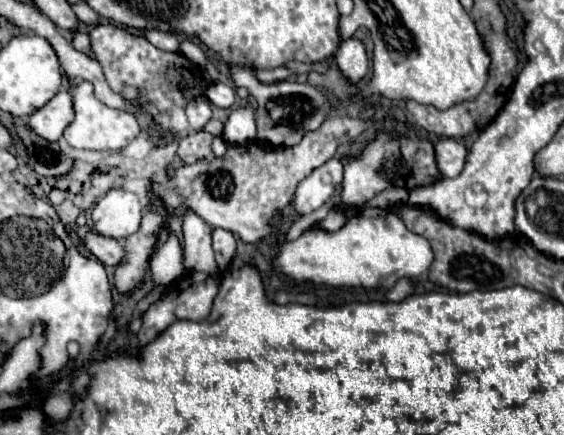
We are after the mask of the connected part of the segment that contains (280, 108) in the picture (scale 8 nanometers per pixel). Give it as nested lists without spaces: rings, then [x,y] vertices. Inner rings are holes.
[[[230,66],[230,74],[234,78],[236,86],[246,86],[250,96],[258,102],[256,108],[256,140],[270,146],[270,148],[290,148],[296,146],[306,132],[314,132],[322,126],[322,122],[328,118],[330,100],[324,96],[324,92],[310,84],[300,82],[278,82],[278,84],[262,84],[256,80],[252,68],[240,68]],[[308,102],[314,106],[312,112],[308,112]]]

